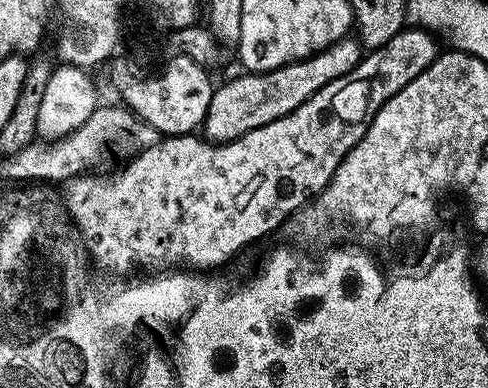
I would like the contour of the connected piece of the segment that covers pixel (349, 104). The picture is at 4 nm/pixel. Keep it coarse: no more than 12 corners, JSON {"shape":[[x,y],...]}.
{"shape":[[406,26],[225,144],[59,188],[94,265],[211,270],[329,185],[439,55]]}

